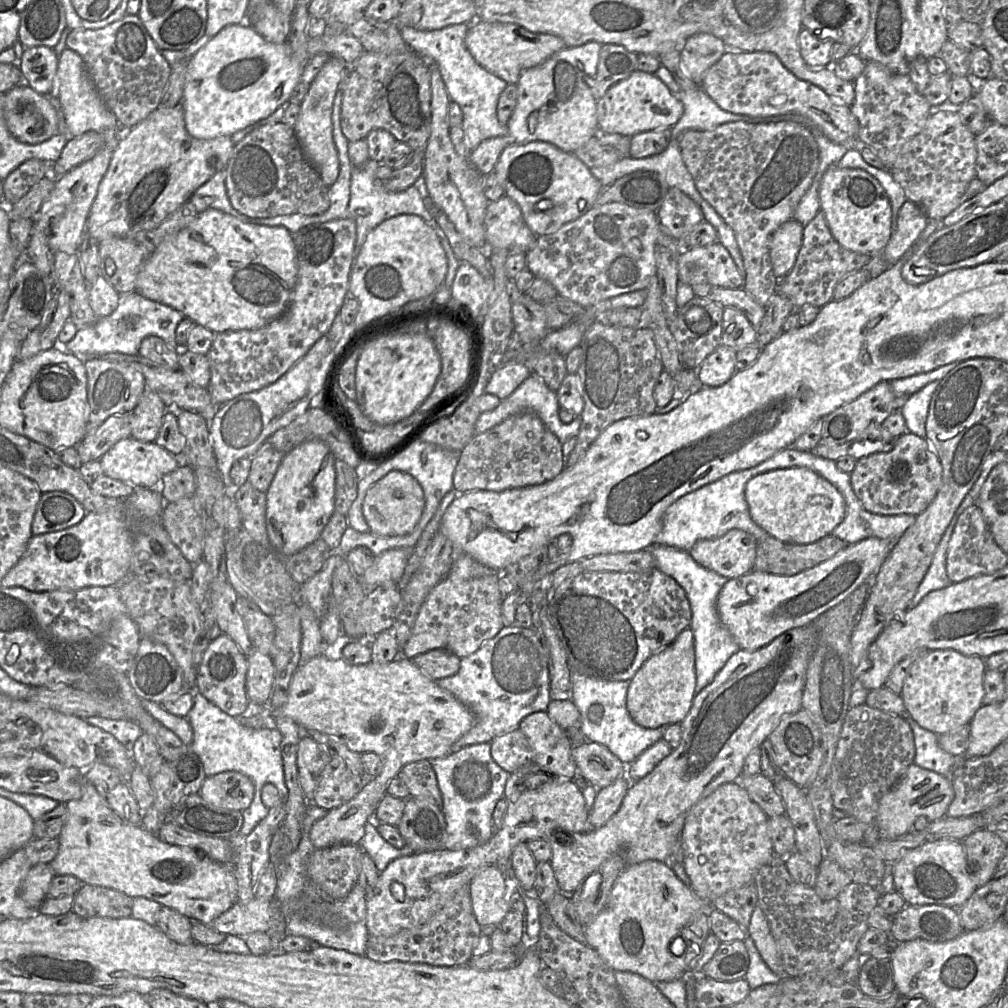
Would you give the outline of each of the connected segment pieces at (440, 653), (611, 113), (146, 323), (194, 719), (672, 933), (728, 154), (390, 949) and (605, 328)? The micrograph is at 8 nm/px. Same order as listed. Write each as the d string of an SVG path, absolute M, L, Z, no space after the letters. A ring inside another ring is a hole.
M444 649L429 650L412 660L432 680L454 675L461 662L461 658Z
M639 70L611 86L596 102L598 127L608 133L629 137L641 132L672 128L683 112L682 102L655 74Z
M137 292L120 294L119 304L116 310L93 326L78 330L74 338L66 345L57 347L75 355L83 362L88 358L99 358L108 353L122 353L127 355L137 355L142 340L148 336L160 337L169 349L177 350L175 331L178 324L185 316L178 310L143 297ZM168 322L163 328L162 323Z
M196 690L193 707L187 719L193 728L193 740L189 746L199 756L207 777L226 771L235 771L246 775L253 782L254 798L251 805L242 811L244 822L240 830L240 836L249 835L270 810L261 799L263 786L266 783L273 784L284 803L288 796L289 791L284 779L280 731L274 727L259 729L246 727L237 718L223 712Z
M647 860L627 866L619 875L606 907L585 925L586 944L615 971L633 972L653 983L681 979L687 974L684 955L674 955L669 949L670 944L696 913L704 912L708 916L713 909L712 904L698 897L665 862Z
M739 121L728 122L719 125L716 129L711 131L687 130L679 136L678 142L682 159L689 173L693 177L695 186L700 195L716 210L716 212L723 218L723 220L734 232L747 273L747 276L745 278L744 290L752 298L754 298L754 300L758 304L767 307L771 297L777 293L777 287L779 283L779 280L776 278L773 272L773 267L770 260L770 238L780 225L794 218L794 212L800 200L810 188L819 167L819 147L811 130L808 127L793 121L781 121L769 124L753 124Z
M470 886L460 889L445 906L424 925L404 929L395 935L369 936L366 956L376 962L410 962L434 966L468 965L482 934L472 909Z
M595 320L585 331L579 346L582 357L575 374L579 378L584 407L576 445L566 460L566 467L574 466L613 422L655 413L658 407L654 388L664 370L654 333L646 325L622 327Z

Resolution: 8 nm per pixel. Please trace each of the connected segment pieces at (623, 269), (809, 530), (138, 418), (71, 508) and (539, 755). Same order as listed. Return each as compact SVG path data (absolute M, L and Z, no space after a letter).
M619 202L593 207L580 218L566 223L557 231L537 236L534 245L527 250L527 268L536 278L548 280L558 291L583 307L633 291L644 290L656 279L656 241L661 231L654 211L639 209Z
M805 467L775 469L754 476L745 486L745 499L758 526L780 541L792 544L811 544L830 535L846 514L845 501L838 489Z
M146 387L138 404L130 412L131 437L154 442L166 409L160 397Z
M66 492L42 493L31 525L32 535L64 530L78 524L85 514L83 506Z
M546 711L534 712L526 716L519 724L518 729L525 735L531 750L535 764L555 778L573 779L578 770L572 757L573 743L569 734L554 722Z

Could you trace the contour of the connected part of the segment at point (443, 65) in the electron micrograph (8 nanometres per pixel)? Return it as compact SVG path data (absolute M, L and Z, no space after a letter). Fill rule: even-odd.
M471 23L453 24L438 30L417 30L412 27L403 27L400 32L403 41L412 51L438 67L449 97L462 110L461 128L465 133L467 146L473 150L485 139L507 134L507 125L501 125L497 119L497 104L501 92L508 83L479 65L466 48L465 37L470 25Z

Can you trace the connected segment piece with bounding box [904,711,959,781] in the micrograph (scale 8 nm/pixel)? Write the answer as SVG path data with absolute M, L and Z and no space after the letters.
M906 711L905 717L909 723L915 741L914 763L921 768L931 770L947 778L951 778L959 764L959 758L943 750L935 733L922 728Z

